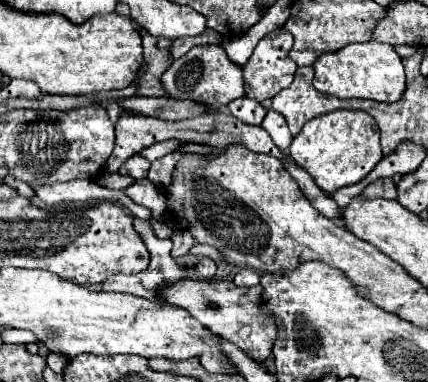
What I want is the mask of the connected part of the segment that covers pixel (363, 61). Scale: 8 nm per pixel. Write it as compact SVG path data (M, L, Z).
M352 43L340 51L322 53L314 67L314 89L326 95L334 95L340 99L360 97L360 99L376 99L376 101L396 101L404 93L404 67L388 43Z

